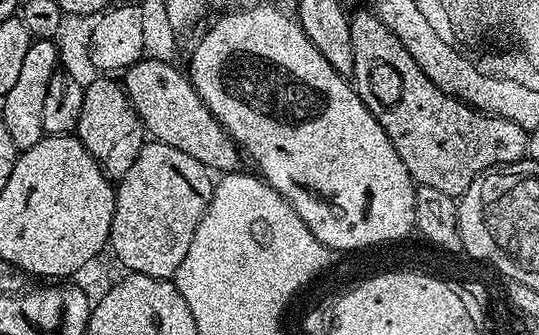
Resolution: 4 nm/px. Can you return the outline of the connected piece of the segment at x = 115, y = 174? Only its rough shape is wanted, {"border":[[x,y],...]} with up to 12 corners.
{"border":[[116,78],[87,81],[75,135],[109,178],[146,133]]}

